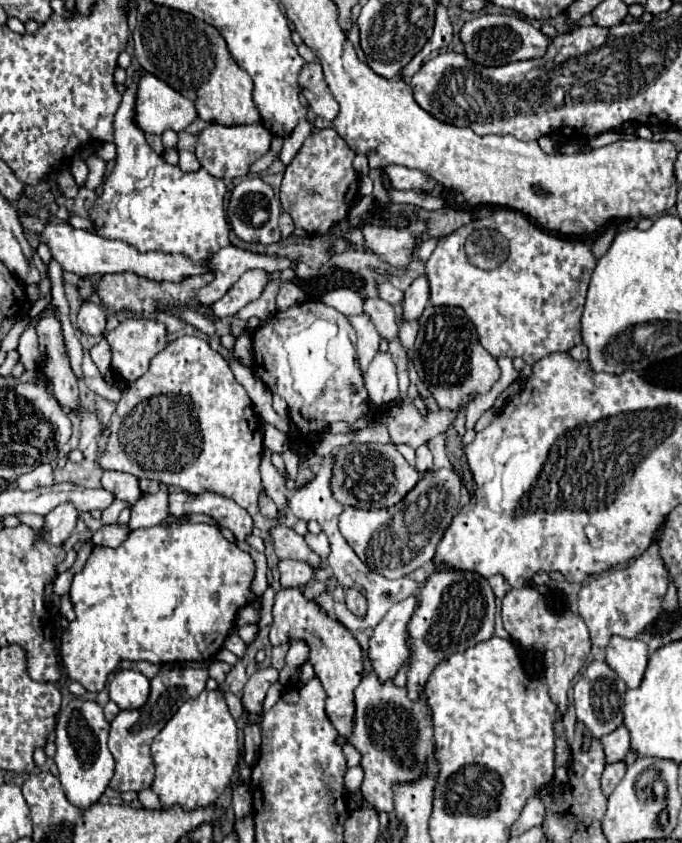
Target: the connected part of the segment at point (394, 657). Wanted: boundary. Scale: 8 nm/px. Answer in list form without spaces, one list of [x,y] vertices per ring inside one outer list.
[[[415,595],[393,605],[369,639],[369,659],[381,681],[393,679],[409,659],[407,621],[411,621],[411,613],[415,613]]]

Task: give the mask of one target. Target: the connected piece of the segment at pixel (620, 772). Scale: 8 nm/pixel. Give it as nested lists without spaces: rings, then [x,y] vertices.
[[[613,763],[613,765],[607,765],[603,775],[601,775],[601,789],[603,789],[603,795],[609,797],[613,793],[613,789],[617,787],[617,783],[623,779],[625,775],[625,763]]]

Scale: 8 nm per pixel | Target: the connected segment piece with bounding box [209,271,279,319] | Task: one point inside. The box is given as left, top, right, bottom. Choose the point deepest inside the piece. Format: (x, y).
(248, 288)

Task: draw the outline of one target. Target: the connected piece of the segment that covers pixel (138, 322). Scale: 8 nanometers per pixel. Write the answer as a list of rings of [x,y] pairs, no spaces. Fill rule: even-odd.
[[[125,319],[119,323],[117,329],[105,333],[105,339],[109,343],[109,349],[111,349],[111,371],[125,383],[125,387],[131,387],[139,377],[143,377],[143,373],[147,373],[149,369],[149,361],[165,349],[167,345],[167,329],[161,321],[155,321],[155,319]]]

